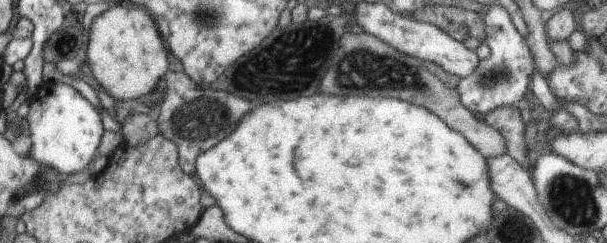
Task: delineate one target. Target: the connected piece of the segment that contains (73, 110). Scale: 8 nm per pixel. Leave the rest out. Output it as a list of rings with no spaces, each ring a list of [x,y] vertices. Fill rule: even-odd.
[[[47,80],[30,102],[27,115],[30,137],[23,142],[28,156],[41,164],[48,164],[60,173],[72,175],[84,171],[100,145],[104,133],[100,113],[74,87]]]

